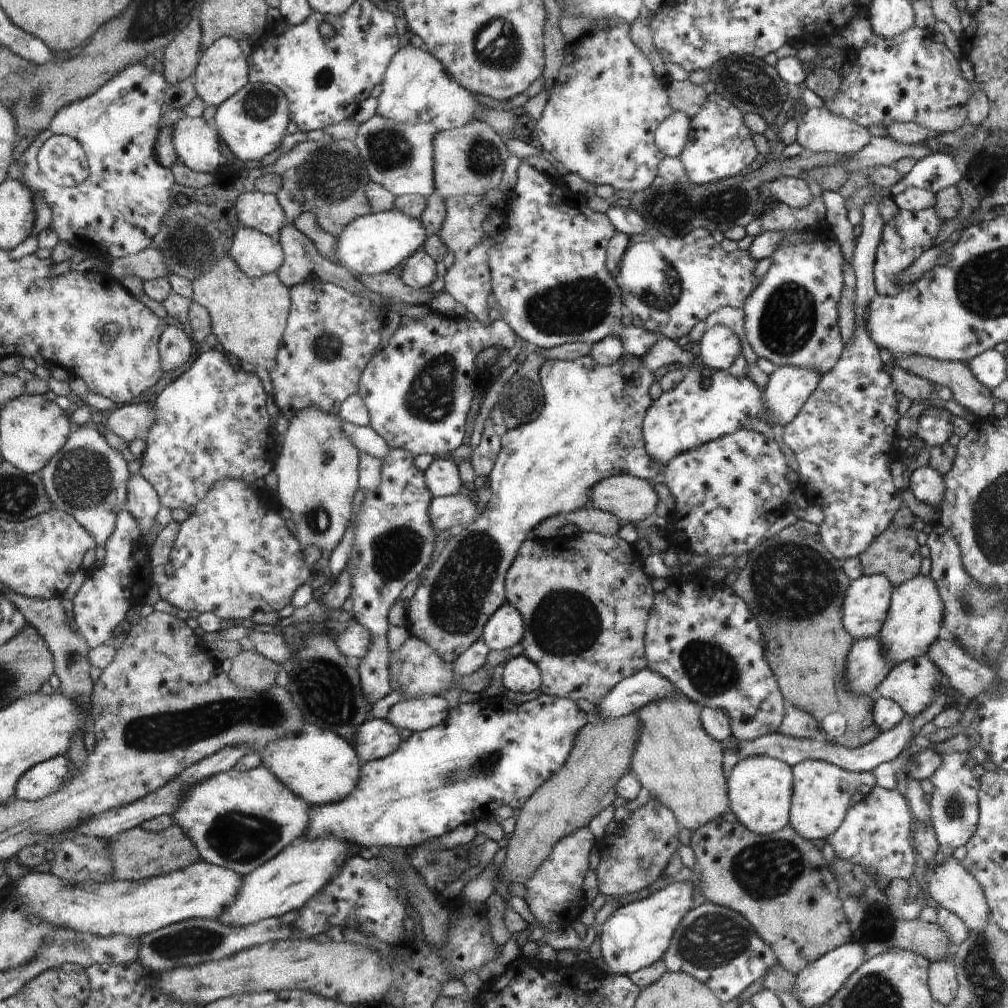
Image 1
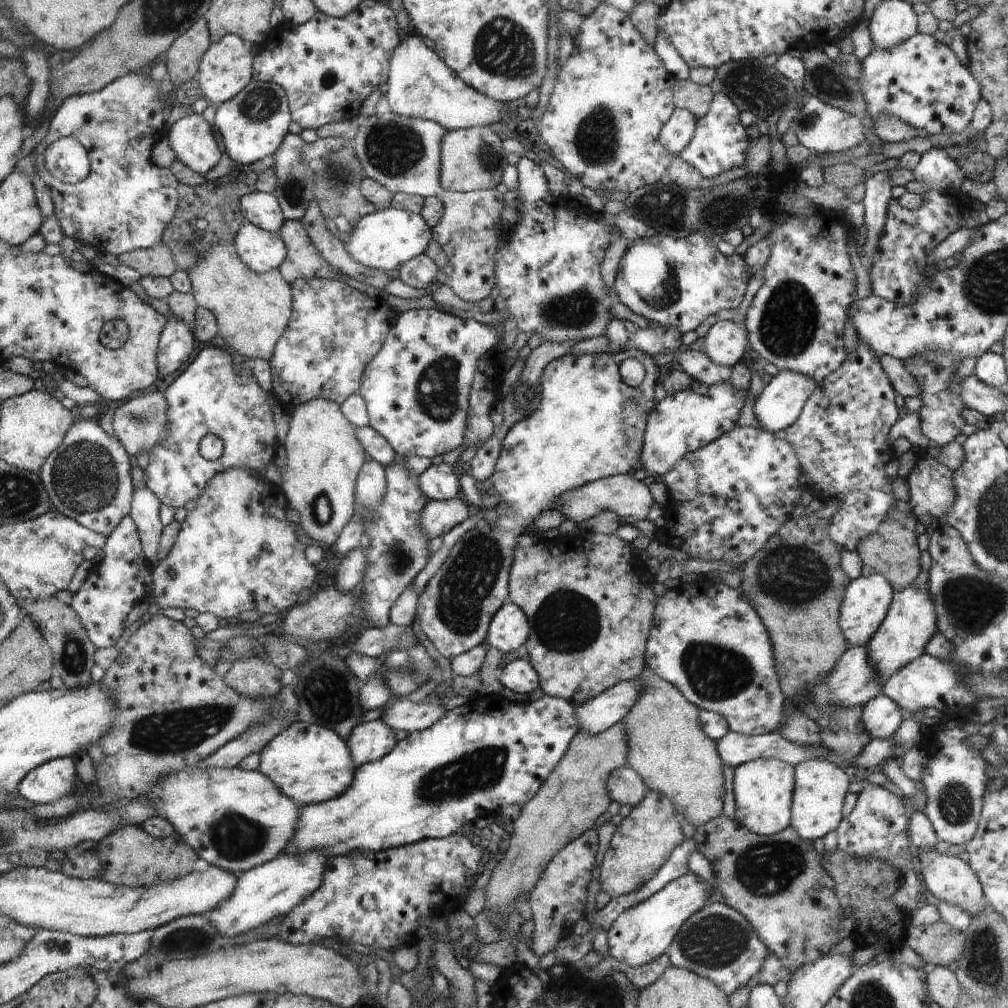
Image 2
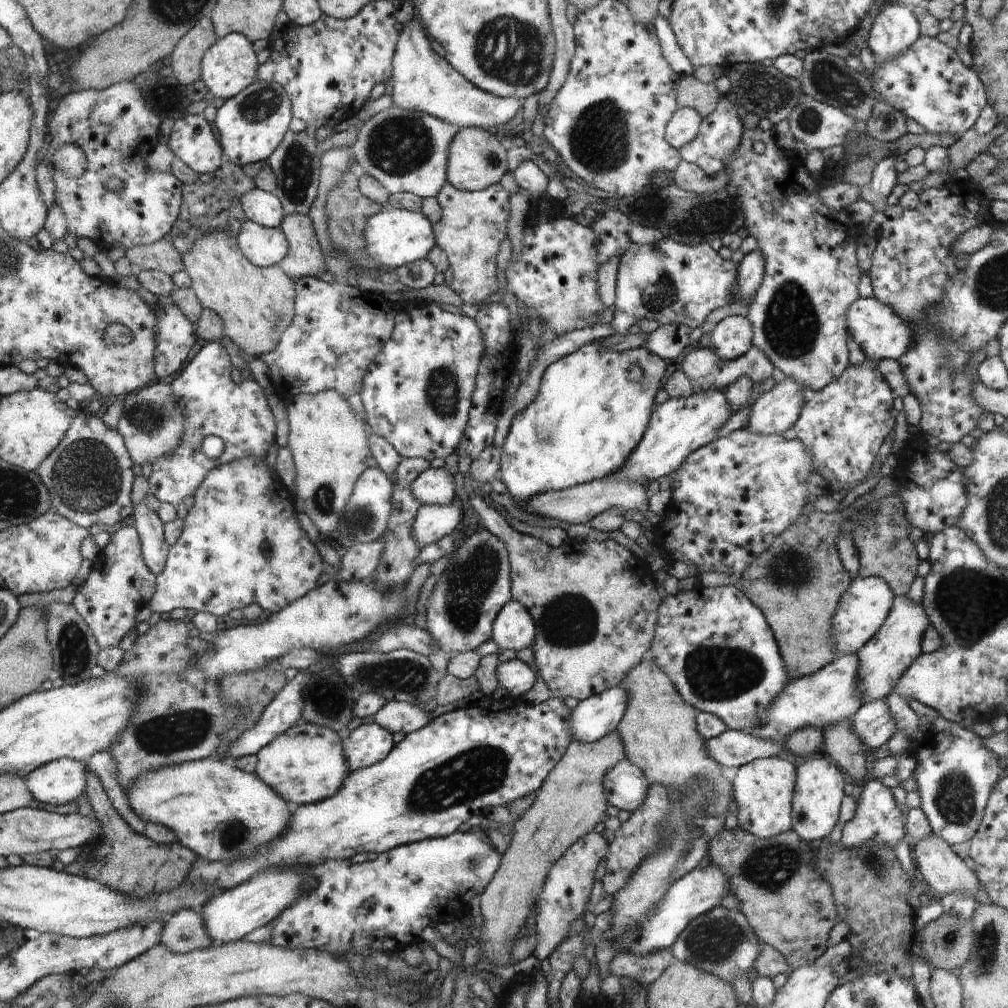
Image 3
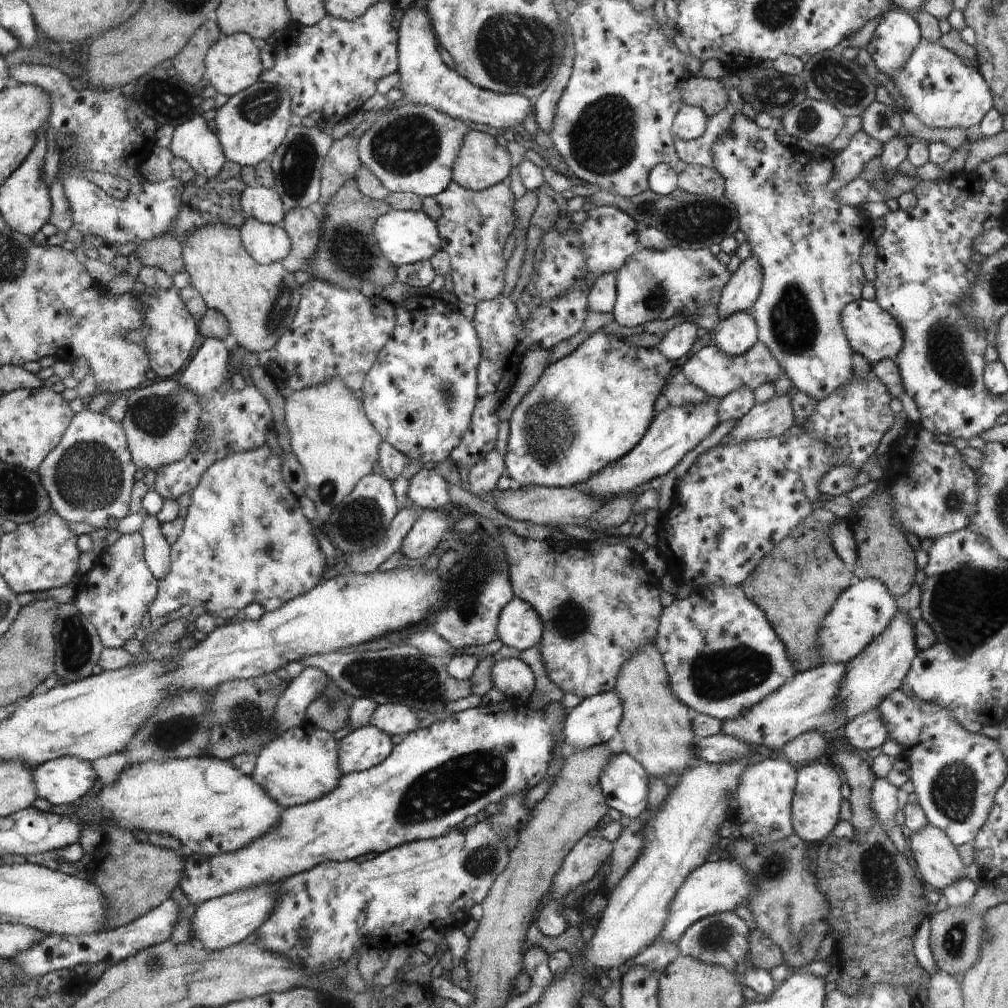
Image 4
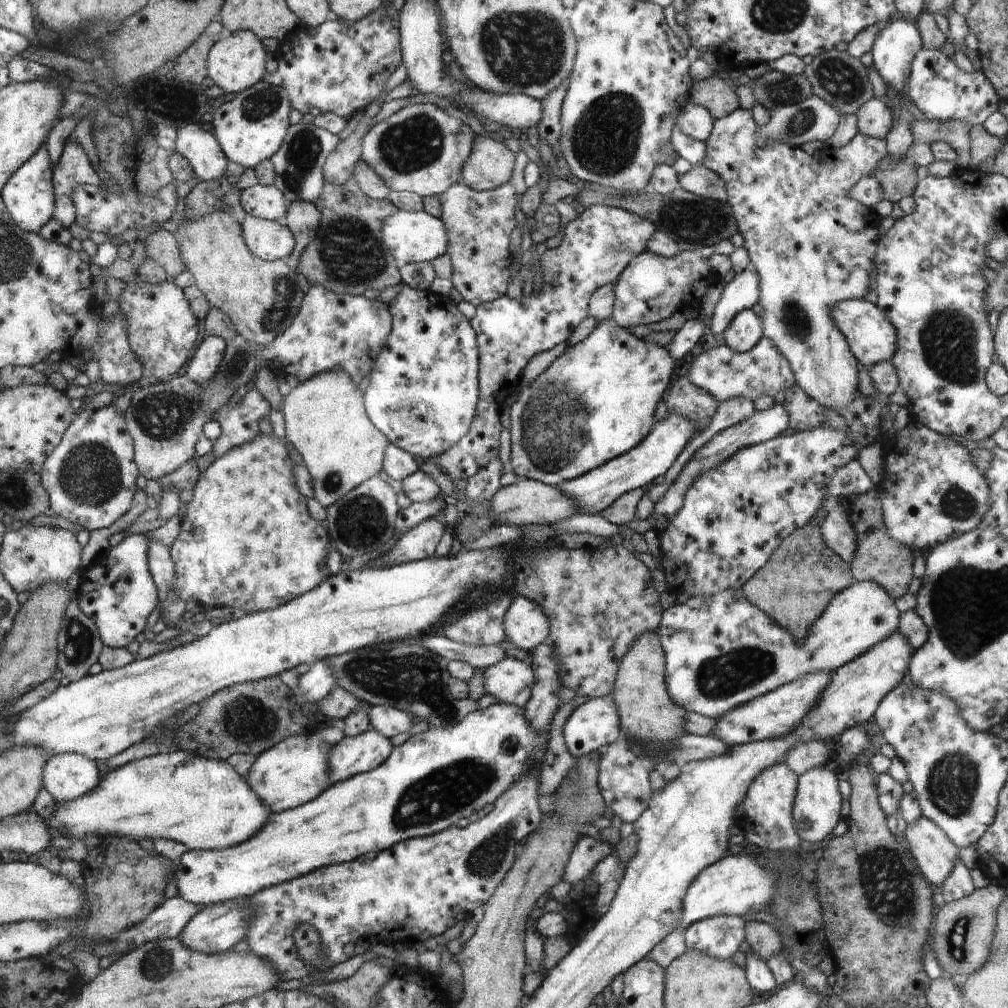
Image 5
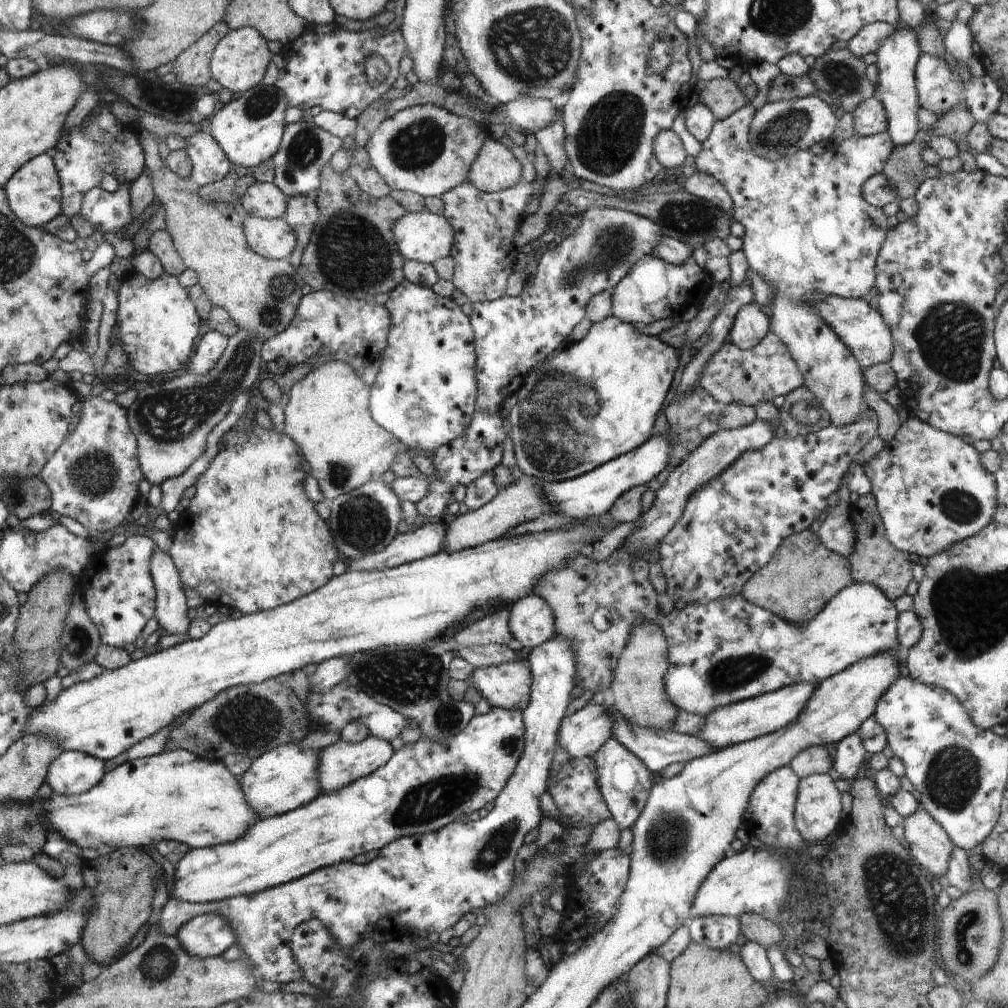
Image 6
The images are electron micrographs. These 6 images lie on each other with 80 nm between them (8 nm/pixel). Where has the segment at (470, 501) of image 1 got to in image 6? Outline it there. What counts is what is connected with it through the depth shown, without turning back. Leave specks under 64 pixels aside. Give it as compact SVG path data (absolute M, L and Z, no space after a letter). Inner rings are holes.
M438 522L424 524L406 534L397 534L384 550L352 561L349 569L365 572L385 570L436 555L444 543L445 532L442 524Z

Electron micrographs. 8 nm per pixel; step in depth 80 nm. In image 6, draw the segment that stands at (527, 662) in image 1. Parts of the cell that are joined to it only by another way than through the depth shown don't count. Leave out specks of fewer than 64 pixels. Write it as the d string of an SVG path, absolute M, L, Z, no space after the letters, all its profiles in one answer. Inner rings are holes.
M526 661L475 668L469 678L488 704L524 711L532 697L533 674Z

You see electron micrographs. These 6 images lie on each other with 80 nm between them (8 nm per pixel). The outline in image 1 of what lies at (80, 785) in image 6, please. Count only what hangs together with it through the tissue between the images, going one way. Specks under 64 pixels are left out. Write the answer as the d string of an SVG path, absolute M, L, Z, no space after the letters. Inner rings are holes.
M54 757L33 766L18 785L17 798L37 801L57 792L69 780L68 758Z

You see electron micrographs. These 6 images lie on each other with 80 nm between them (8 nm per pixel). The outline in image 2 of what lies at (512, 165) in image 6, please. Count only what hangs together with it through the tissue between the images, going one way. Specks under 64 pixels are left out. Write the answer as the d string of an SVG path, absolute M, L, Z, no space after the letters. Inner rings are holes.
M477 126L451 130L441 140L441 186L444 191L465 193L498 186L506 168L502 140L490 127Z

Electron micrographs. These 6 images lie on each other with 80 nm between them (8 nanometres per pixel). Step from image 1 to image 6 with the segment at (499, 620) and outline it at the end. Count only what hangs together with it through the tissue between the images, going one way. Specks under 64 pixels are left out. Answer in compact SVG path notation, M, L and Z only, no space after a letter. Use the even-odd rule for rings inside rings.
M529 595L514 602L509 630L523 647L535 649L556 636L556 616L545 599Z

